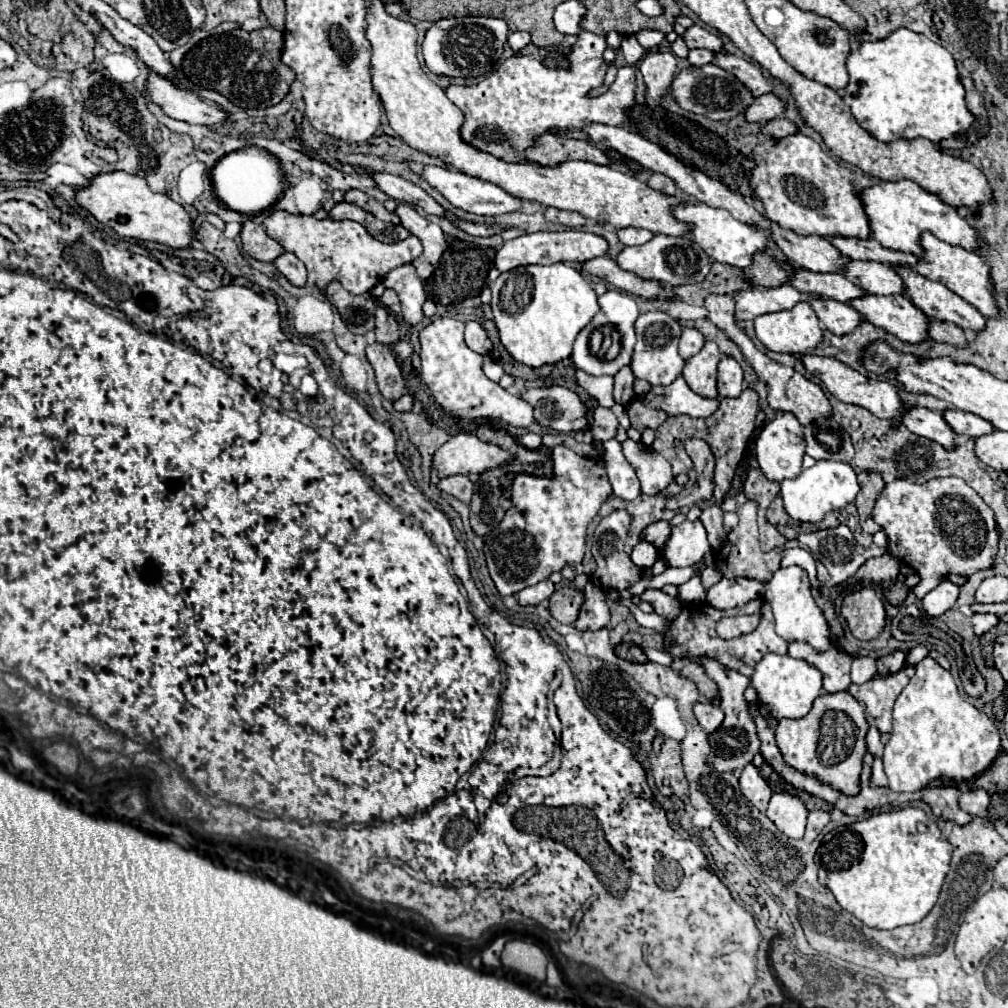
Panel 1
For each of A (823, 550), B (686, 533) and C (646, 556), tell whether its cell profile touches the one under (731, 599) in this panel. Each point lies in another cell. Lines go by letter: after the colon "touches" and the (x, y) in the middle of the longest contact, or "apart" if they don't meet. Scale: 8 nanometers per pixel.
A: apart
B: apart
C: apart

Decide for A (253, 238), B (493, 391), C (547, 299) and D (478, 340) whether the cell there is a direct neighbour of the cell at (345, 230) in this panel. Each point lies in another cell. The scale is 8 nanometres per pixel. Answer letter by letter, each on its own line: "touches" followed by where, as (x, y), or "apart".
A: touches (272, 238)
B: apart
C: apart
D: apart

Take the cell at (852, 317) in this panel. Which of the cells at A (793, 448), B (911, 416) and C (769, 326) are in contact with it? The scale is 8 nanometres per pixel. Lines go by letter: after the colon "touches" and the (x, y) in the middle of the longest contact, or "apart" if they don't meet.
A: apart
B: apart
C: touches (816, 315)

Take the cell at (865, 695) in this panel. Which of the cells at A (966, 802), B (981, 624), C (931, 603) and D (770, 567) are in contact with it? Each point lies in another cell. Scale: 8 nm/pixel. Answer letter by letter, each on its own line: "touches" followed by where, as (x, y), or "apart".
A: apart
B: apart
C: apart
D: apart

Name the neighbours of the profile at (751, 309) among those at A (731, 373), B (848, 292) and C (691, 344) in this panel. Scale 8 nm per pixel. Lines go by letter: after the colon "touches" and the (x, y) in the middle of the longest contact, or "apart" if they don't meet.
A: apart
B: touches (802, 292)
C: apart

